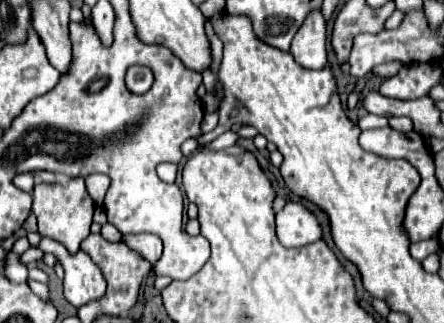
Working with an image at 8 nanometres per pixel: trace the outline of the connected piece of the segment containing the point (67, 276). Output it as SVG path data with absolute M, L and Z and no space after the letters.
M41 239L37 247L43 253L59 257L64 270L63 293L71 305L83 307L105 295L105 279L87 253L77 251L75 255L69 255L67 249L53 239Z

